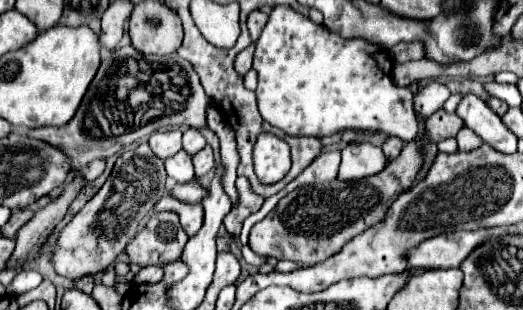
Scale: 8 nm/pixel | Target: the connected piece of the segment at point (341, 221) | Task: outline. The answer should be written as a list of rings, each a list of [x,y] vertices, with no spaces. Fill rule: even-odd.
[[[404,146],[402,154],[396,160],[390,160],[378,176],[354,182],[342,182],[336,178],[328,184],[296,188],[286,198],[282,198],[262,222],[254,224],[250,232],[250,248],[258,256],[288,258],[304,266],[324,262],[336,254],[344,242],[380,222],[390,204],[412,186],[416,172],[422,166],[418,148],[420,146]],[[392,172],[398,172],[398,178]]]

